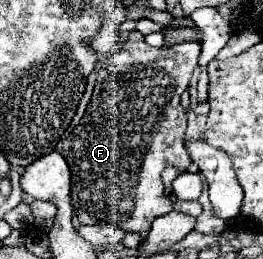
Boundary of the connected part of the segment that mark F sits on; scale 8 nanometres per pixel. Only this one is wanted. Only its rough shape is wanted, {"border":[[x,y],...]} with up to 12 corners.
{"border":[[133,31],[63,141],[81,225],[145,239],[191,165],[196,41]]}

